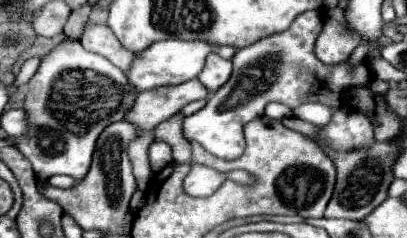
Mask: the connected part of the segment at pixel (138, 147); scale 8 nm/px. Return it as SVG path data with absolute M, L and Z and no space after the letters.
M188 80L186 84L178 84L176 88L154 88L154 90L146 90L146 92L140 92L136 96L136 102L134 106L126 112L124 120L134 124L138 128L138 136L130 142L128 146L128 156L130 156L130 162L132 162L132 170L134 170L134 176L138 180L138 190L146 190L148 186L148 180L152 178L152 172L150 172L150 166L148 166L148 146L152 144L154 140L154 128L172 118L174 114L178 114L188 102L194 102L194 100L200 100L200 98L206 98L208 96L208 90L198 82L198 80Z

